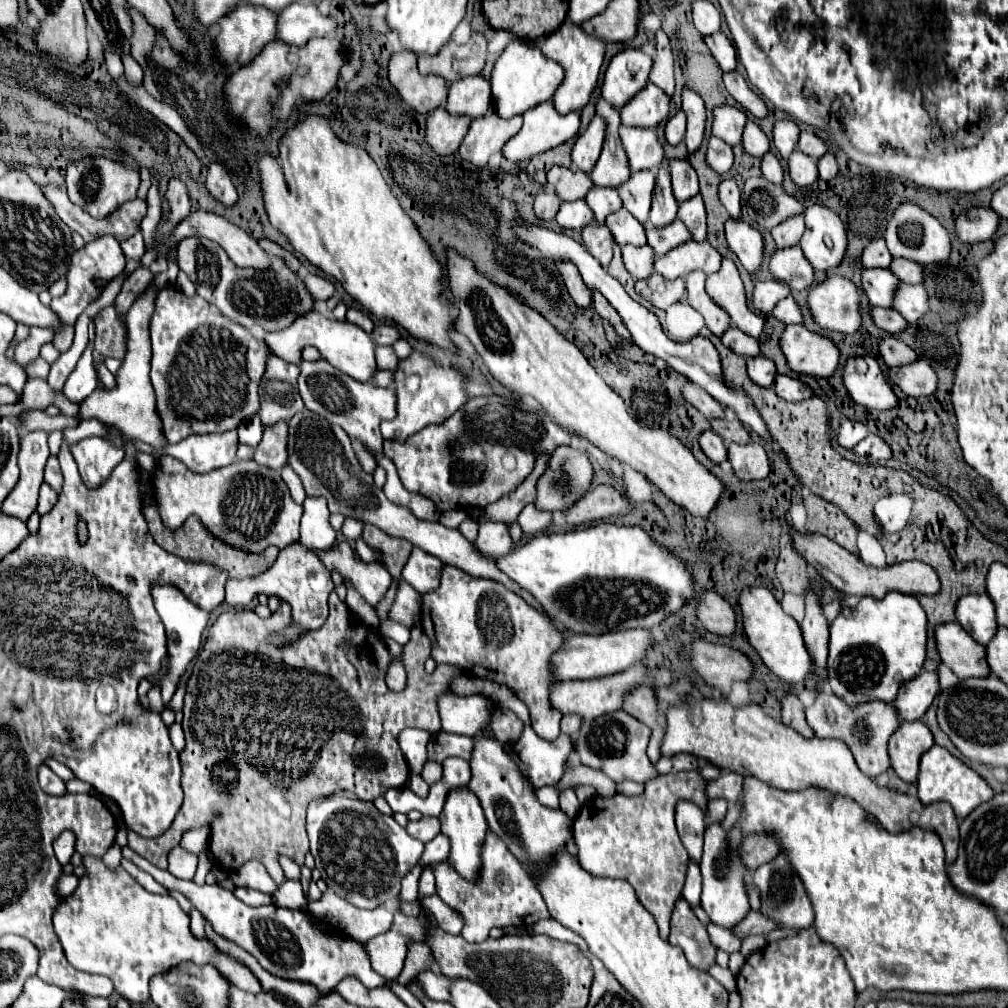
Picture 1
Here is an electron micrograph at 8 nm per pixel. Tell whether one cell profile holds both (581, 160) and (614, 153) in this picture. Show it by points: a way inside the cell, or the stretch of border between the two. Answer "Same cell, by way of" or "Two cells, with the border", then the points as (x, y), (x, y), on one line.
Two cells, with the border (589, 174), (595, 168), (595, 165), (598, 163), (600, 152), (603, 150), (604, 140), (606, 139), (607, 122), (600, 115), (596, 114)

